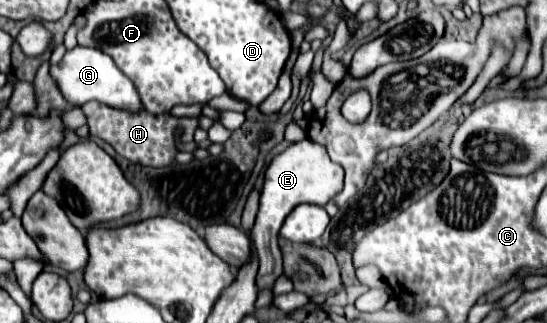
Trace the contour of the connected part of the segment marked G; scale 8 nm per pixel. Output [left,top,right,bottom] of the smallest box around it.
[50,46,144,112]

